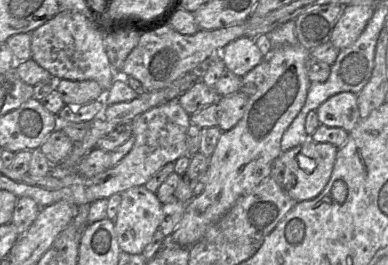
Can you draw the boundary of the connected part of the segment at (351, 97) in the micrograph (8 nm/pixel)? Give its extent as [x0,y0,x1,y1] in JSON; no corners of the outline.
[316,92,360,132]

